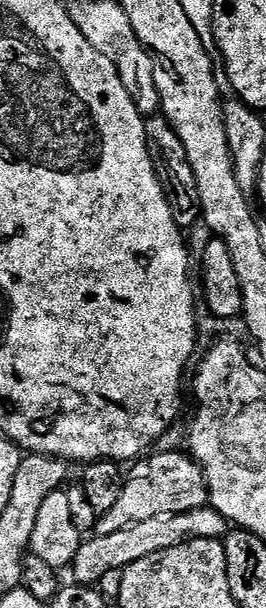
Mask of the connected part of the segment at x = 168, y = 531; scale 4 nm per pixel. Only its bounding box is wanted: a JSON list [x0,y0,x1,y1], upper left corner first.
[72,507,230,586]

